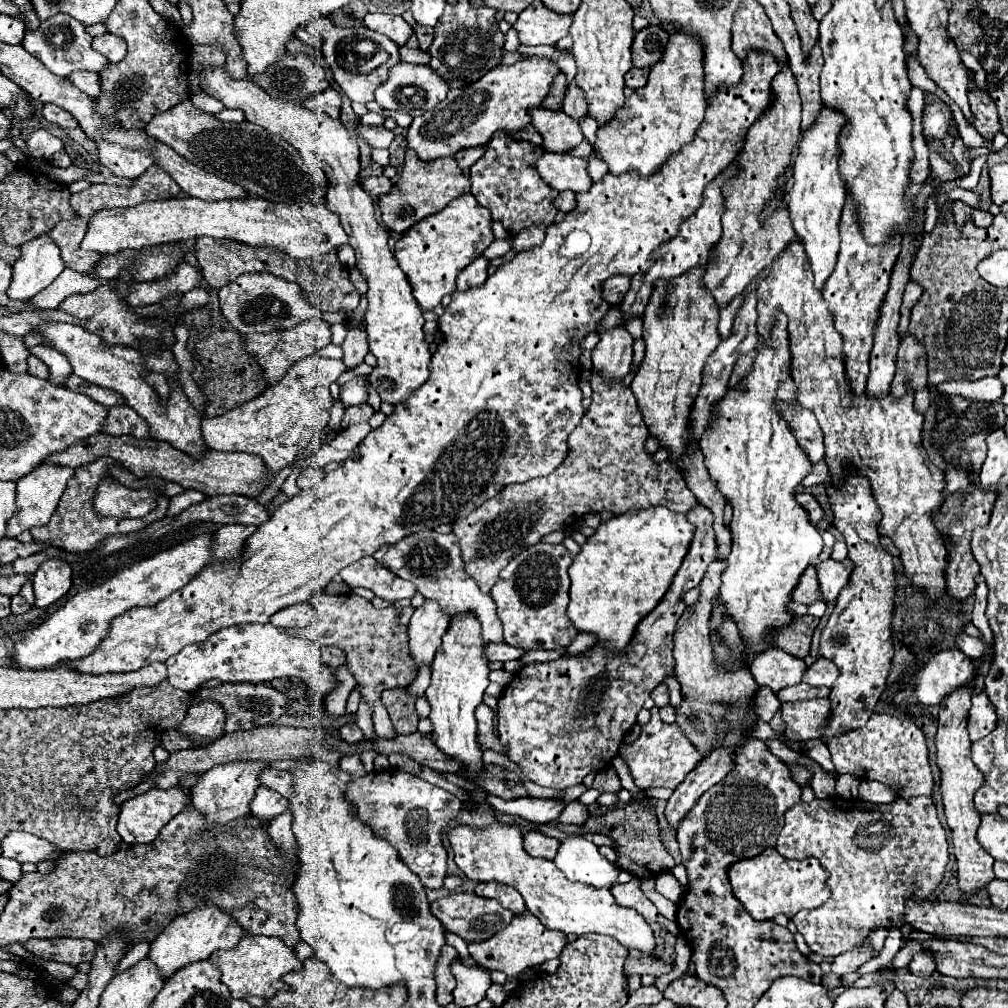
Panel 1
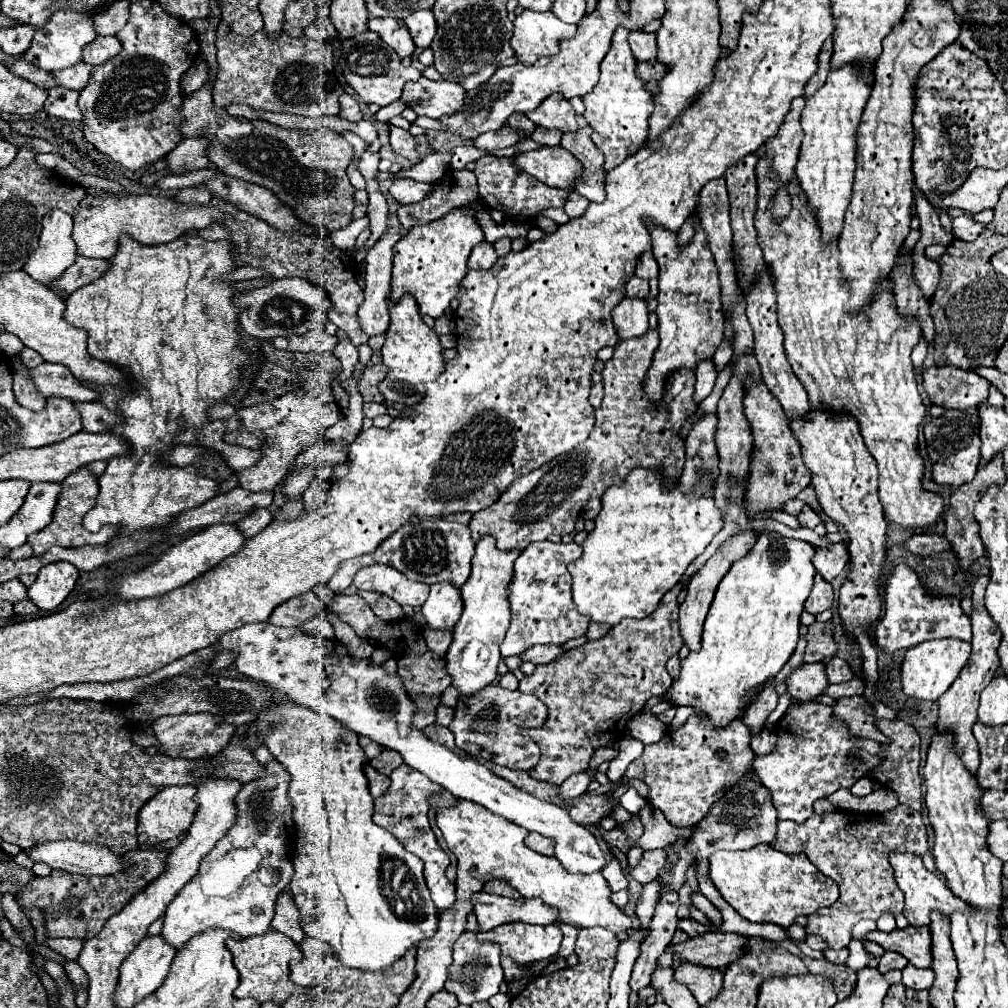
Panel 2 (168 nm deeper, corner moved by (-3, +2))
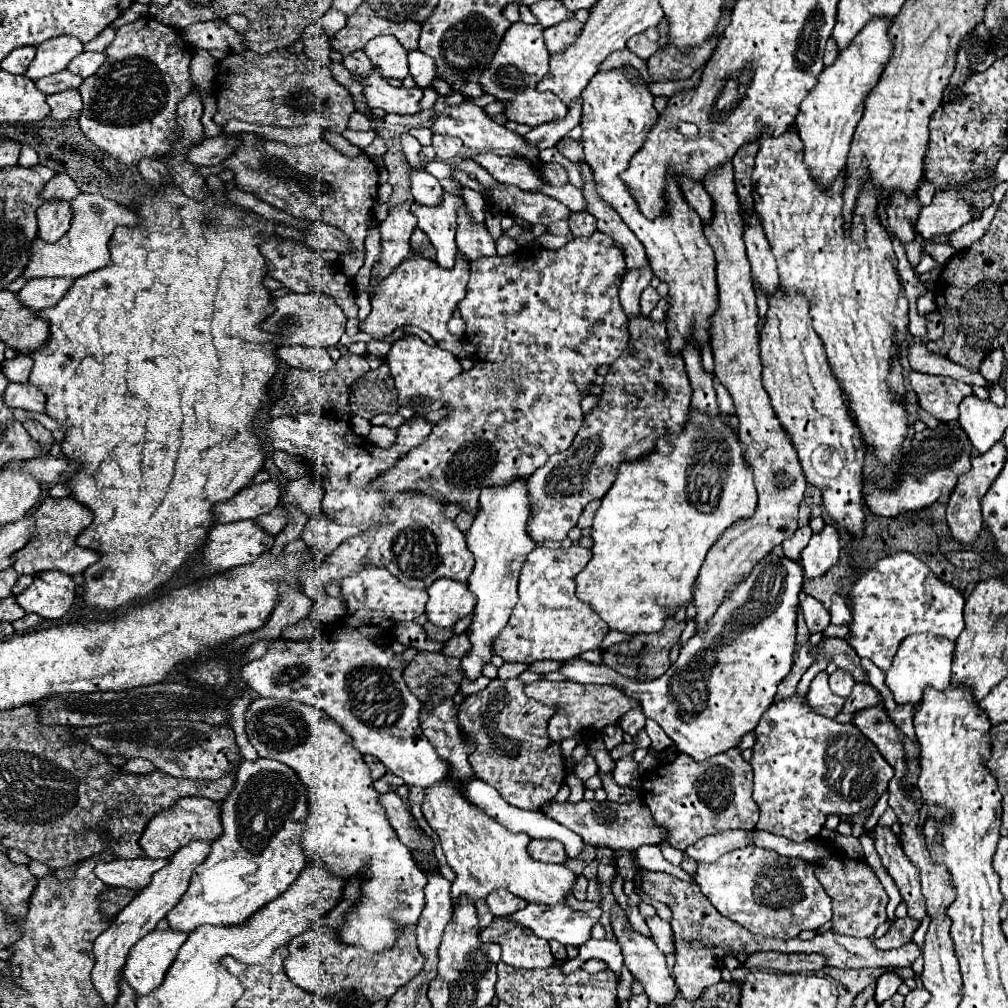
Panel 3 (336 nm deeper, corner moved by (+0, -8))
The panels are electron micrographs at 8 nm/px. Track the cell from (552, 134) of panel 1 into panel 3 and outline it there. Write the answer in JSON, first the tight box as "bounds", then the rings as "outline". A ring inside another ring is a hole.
{"bounds":[481,21,569,127],"outline":[[[517,21],[505,33],[501,47],[497,49],[497,55],[493,57],[493,63],[489,65],[489,71],[481,77],[481,85],[485,87],[485,93],[509,101],[509,107],[505,109],[505,117],[509,121],[539,127],[543,123],[563,119],[569,111],[569,107],[551,91],[541,93],[535,89],[535,85],[547,75],[549,75],[549,51],[545,47],[543,27]]]}

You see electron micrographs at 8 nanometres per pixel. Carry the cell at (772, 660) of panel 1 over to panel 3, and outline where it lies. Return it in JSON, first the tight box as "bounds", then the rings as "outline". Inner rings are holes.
{"bounds":[807,673,845,717],"outline":[[[819,673],[813,681],[811,681],[811,687],[807,691],[807,705],[819,713],[819,715],[825,715],[825,717],[835,717],[841,707],[843,707],[845,699],[841,699],[839,695],[833,695],[833,691],[829,691],[829,685],[827,685],[827,673]]]}

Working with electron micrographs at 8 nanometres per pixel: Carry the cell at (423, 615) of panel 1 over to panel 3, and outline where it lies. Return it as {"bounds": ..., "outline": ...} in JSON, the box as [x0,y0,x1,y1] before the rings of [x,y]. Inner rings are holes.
{"bounds":[427,579,473,629],"outline":[[[437,579],[437,583],[427,589],[427,593],[427,621],[441,629],[453,627],[459,619],[473,611],[473,595],[469,595],[465,583],[457,583],[453,579]]]}

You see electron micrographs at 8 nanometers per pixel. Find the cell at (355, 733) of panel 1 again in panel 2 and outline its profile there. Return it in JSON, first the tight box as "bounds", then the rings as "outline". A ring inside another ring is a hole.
{"bounds":[360,737,382,759],"outline":[[[360,737],[360,747],[364,749],[364,753],[366,753],[368,759],[374,759],[374,757],[378,757],[378,755],[382,753],[382,747],[376,745],[376,743],[374,743],[372,739],[368,739],[368,737]]]}

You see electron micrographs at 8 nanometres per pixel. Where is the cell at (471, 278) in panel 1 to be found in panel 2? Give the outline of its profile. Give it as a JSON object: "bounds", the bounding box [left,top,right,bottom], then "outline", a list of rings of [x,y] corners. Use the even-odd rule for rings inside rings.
{"bounds":[468,241,498,269],"outline":[[[482,241],[480,245],[476,245],[476,249],[472,249],[472,255],[468,259],[468,267],[470,269],[490,269],[496,263],[498,255],[492,243]]]}

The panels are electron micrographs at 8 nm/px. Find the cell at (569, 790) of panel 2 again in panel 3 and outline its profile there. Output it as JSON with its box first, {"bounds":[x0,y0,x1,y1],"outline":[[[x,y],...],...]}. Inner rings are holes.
{"bounds":[573,755,597,783],"outline":[[[587,755],[583,761],[579,761],[579,765],[573,769],[573,773],[575,773],[575,777],[581,779],[583,783],[585,783],[589,777],[593,777],[593,775],[597,773],[597,765],[595,765],[593,757]]]}

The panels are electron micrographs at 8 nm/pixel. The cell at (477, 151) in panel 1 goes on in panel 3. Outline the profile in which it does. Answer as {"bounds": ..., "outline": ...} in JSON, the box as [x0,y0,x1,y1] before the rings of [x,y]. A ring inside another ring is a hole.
{"bounds":[523,99,581,151],"outline":[[[577,99],[571,107],[569,107],[569,115],[565,119],[559,119],[557,123],[545,123],[541,127],[531,129],[523,139],[525,143],[529,143],[531,147],[535,147],[537,151],[553,147],[559,139],[563,139],[575,125],[579,125],[581,119],[581,99]]]}

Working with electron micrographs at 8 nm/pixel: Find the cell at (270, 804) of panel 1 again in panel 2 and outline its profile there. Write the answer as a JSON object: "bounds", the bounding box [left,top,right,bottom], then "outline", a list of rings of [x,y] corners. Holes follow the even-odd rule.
{"bounds":[162,763,296,949],"outline":[[[282,763],[264,765],[264,775],[244,783],[234,803],[238,809],[236,823],[200,861],[196,877],[192,877],[176,899],[164,911],[162,937],[180,949],[200,931],[220,927],[254,937],[268,931],[274,917],[278,895],[292,879],[292,851],[296,827],[292,821],[292,803],[288,801],[290,775]]]}

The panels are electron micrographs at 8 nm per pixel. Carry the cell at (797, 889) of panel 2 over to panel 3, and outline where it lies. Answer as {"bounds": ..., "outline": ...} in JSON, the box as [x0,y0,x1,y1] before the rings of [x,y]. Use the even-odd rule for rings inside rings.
{"bounds":[695,847,831,939],"outline":[[[745,847],[735,849],[715,863],[699,863],[695,883],[711,905],[727,919],[739,923],[749,933],[793,939],[801,931],[817,929],[831,919],[831,899],[813,875],[813,867],[797,857],[783,857],[777,851]]]}

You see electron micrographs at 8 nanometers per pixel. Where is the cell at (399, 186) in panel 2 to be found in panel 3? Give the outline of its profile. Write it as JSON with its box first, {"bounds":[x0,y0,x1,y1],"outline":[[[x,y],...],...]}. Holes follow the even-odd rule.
{"bounds":[411,193,461,267],"outline":[[[443,193],[441,203],[435,207],[427,207],[421,203],[413,203],[411,211],[417,217],[417,227],[427,233],[435,251],[437,263],[441,267],[453,267],[455,263],[455,229],[457,229],[457,209],[461,207],[461,197],[453,193]]]}

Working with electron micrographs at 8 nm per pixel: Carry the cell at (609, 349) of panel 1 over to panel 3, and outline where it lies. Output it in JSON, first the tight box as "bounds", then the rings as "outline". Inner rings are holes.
{"bounds":[619,267,653,321],"outline":[[[649,267],[645,271],[627,271],[627,275],[621,283],[619,297],[621,297],[621,307],[629,321],[643,317],[641,307],[639,307],[639,297],[641,297],[641,291],[645,287],[649,287],[651,277],[653,277],[653,273],[649,271]]]}

